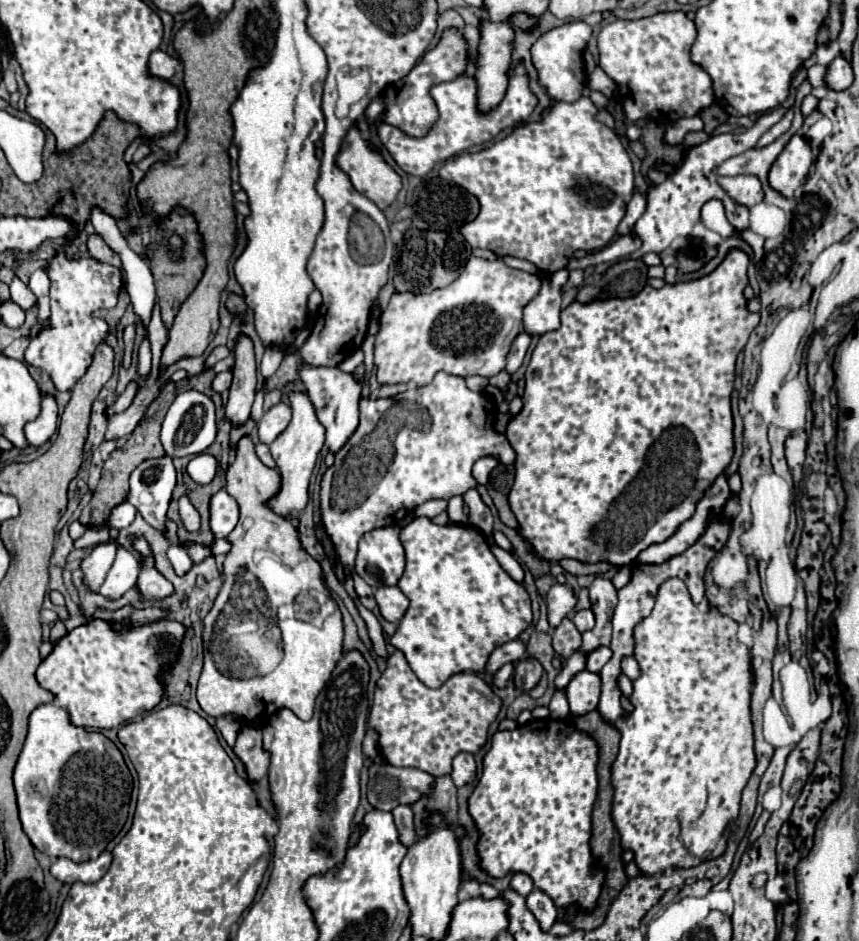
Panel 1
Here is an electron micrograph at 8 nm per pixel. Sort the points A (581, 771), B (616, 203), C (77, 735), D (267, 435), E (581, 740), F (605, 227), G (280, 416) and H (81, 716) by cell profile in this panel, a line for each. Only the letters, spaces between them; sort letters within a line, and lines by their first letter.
A E
B F
C
D G
H

